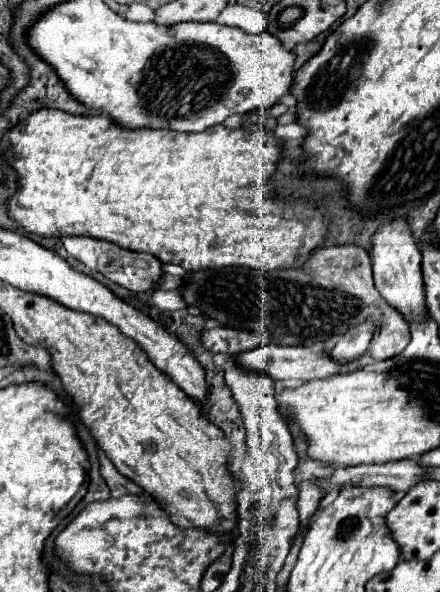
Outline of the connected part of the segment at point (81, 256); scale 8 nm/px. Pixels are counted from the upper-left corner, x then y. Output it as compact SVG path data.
M70 236L70 238L64 238L64 248L66 248L66 252L70 256L74 256L76 260L80 260L86 268L102 272L108 280L112 280L112 282L116 282L116 284L132 290L132 292L154 290L154 284L162 276L162 262L156 256L146 254L146 252L126 250L126 248L120 248L120 246L116 246L112 242L106 242L106 240Z

